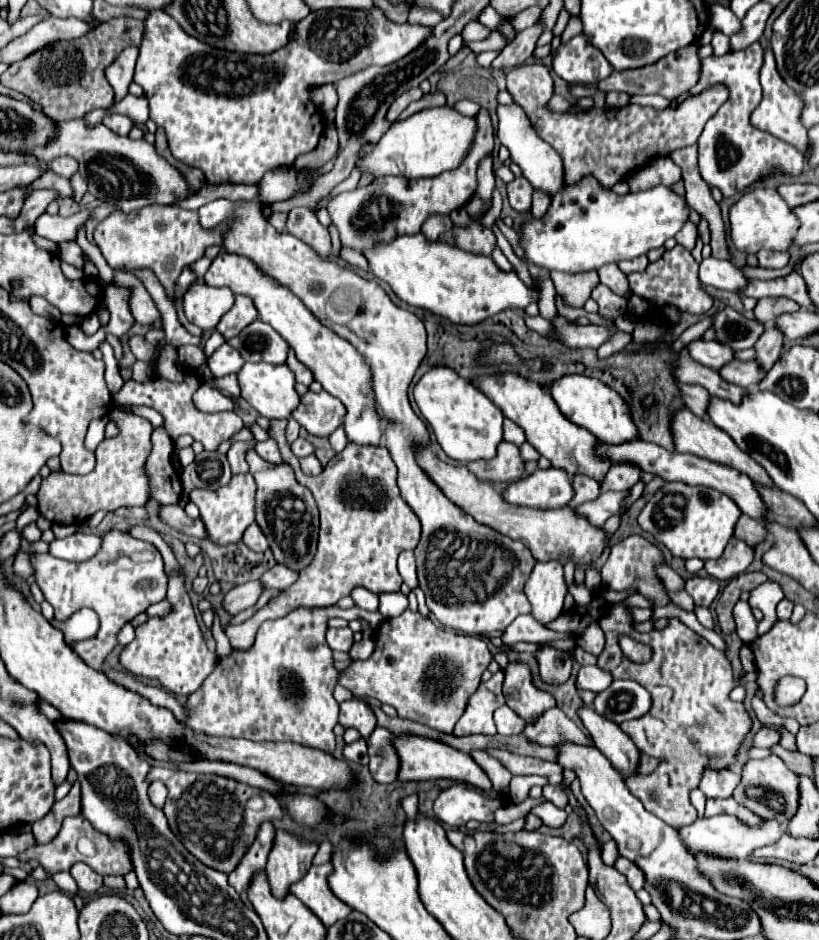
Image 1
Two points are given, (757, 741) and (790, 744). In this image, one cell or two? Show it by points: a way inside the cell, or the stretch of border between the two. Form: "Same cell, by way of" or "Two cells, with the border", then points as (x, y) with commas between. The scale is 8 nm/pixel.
Two cells, with the border (764, 727), (767, 727), (769, 729), (773, 728), (775, 729), (775, 731), (779, 732), (781, 739), (779, 740), (778, 744)

